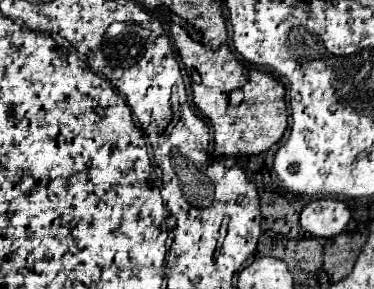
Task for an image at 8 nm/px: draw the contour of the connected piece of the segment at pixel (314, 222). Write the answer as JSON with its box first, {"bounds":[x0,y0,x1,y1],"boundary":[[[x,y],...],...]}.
{"bounds":[300,199,350,237],"boundary":[[[318,199],[302,209],[300,225],[316,237],[338,235],[350,221],[350,209],[338,199]]]}

